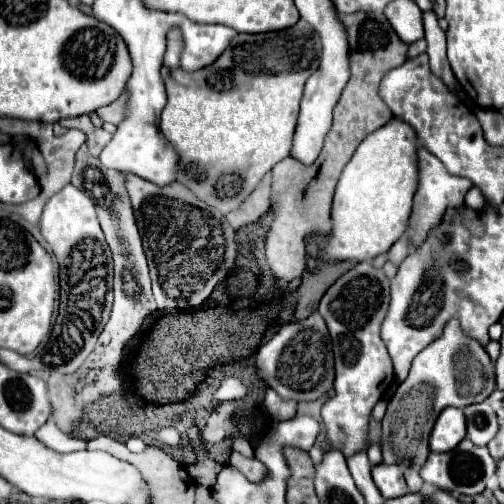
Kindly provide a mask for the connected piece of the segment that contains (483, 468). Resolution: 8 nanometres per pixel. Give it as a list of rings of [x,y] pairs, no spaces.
[[[465,438],[461,444],[457,444],[451,452],[429,452],[427,462],[421,468],[421,478],[433,486],[439,486],[443,490],[457,490],[461,494],[479,494],[485,490],[485,482],[495,474],[495,460],[489,456],[487,448],[481,448],[473,444],[469,438]]]

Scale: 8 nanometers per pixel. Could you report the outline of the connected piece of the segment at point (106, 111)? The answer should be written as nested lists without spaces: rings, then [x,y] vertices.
[[[121,94],[115,102],[107,104],[107,106],[101,106],[97,110],[97,116],[101,116],[103,122],[111,122],[111,124],[119,124],[123,120],[123,114],[125,114],[125,102],[127,102],[127,96]]]

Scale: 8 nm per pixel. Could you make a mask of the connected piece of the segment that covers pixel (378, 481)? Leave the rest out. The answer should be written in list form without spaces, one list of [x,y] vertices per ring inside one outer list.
[[[375,464],[373,470],[373,482],[383,494],[383,498],[397,498],[407,494],[405,488],[405,478],[403,478],[403,468],[397,464]]]

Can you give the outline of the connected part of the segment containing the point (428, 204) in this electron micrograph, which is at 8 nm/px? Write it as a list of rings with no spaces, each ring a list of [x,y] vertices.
[[[421,146],[417,148],[417,160],[419,160],[419,184],[417,184],[417,192],[415,192],[415,204],[413,204],[413,212],[411,212],[411,220],[409,220],[409,230],[405,234],[407,240],[411,242],[411,250],[415,250],[421,242],[427,240],[429,232],[437,224],[441,224],[447,210],[461,208],[465,204],[465,194],[473,186],[469,180],[447,172],[447,168],[441,164],[441,160],[437,160],[433,154],[425,152],[425,148],[421,148]]]

